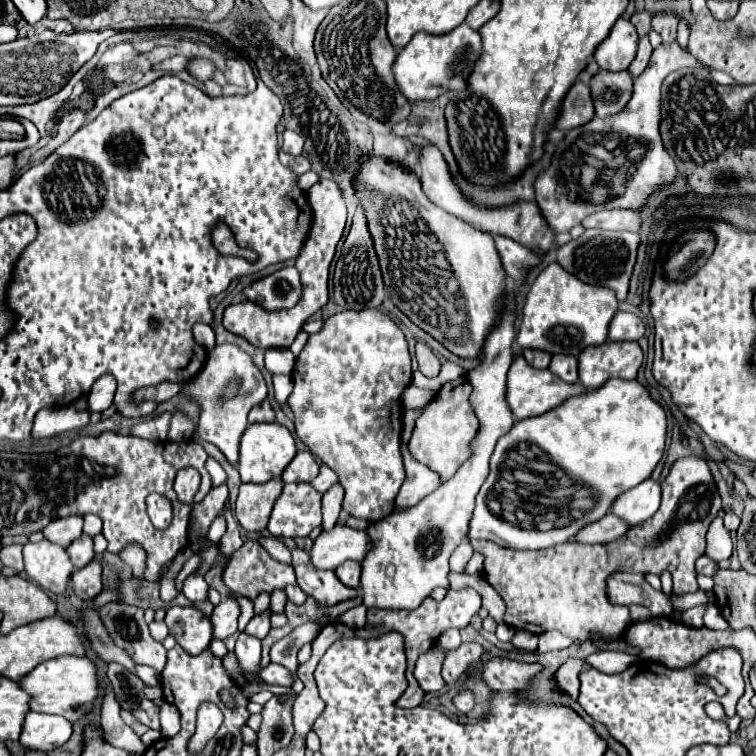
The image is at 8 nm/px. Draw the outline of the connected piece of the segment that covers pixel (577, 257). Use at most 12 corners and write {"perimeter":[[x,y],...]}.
{"perimeter":[[587,229],[557,263],[625,301],[639,235]]}

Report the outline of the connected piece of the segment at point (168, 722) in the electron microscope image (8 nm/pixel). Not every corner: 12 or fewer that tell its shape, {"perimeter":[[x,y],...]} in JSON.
{"perimeter":[[175,705],[160,706],[161,737],[175,737],[181,729]]}

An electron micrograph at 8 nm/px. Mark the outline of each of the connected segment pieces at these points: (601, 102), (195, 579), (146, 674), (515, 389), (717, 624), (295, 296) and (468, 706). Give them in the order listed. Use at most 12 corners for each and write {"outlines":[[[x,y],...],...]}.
{"outlines":[[[629,71],[589,83],[597,117],[619,113],[633,93]],[[189,575],[183,595],[195,603],[207,599],[207,583],[201,575]],[[137,665],[137,675],[159,687],[159,673],[151,667]],[[529,367],[507,375],[507,403],[519,419],[543,415],[587,389]],[[707,607],[705,627],[714,630],[731,630],[721,617],[719,609]],[[295,267],[245,287],[267,311],[291,309],[301,299]],[[465,689],[453,697],[459,711],[467,713],[475,707],[475,695]]]}

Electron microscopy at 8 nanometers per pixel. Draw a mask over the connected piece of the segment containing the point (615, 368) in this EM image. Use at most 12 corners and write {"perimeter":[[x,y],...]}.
{"perimeter":[[607,341],[579,353],[579,381],[635,379],[643,351],[635,341]]}

